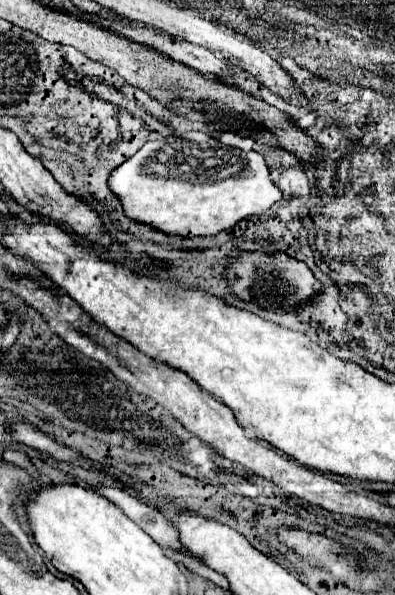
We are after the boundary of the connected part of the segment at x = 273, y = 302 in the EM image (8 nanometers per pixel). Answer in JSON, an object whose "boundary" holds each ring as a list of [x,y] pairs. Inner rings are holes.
{"boundary":[[[234,251],[222,273],[230,287],[230,293],[242,301],[256,303],[266,311],[300,311],[304,305],[316,301],[322,293],[322,283],[314,277],[304,261],[298,261],[284,251],[262,253],[262,251]]]}

